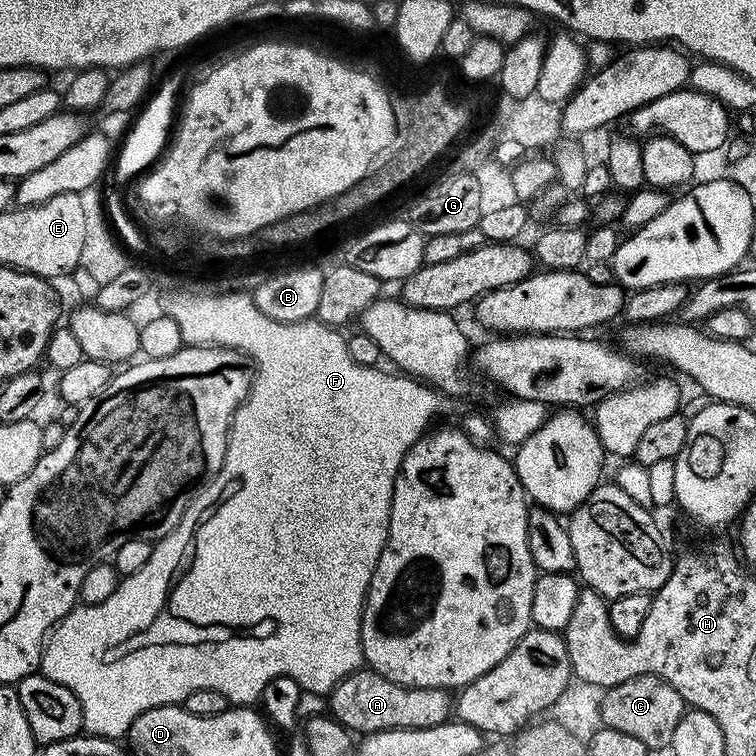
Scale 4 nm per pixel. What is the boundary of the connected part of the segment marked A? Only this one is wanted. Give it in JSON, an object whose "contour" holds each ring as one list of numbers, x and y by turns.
{"contour":[[361,666,332,687,327,697,330,715,353,734,385,732,399,728,433,728,449,723,454,712,454,696,446,688,411,688,390,682,372,668]]}

